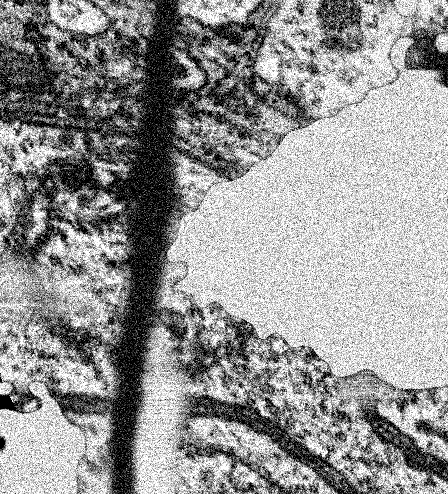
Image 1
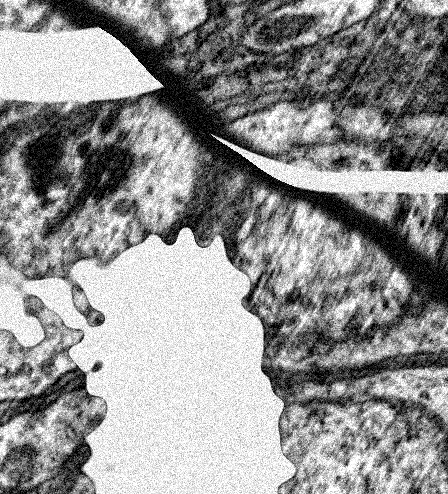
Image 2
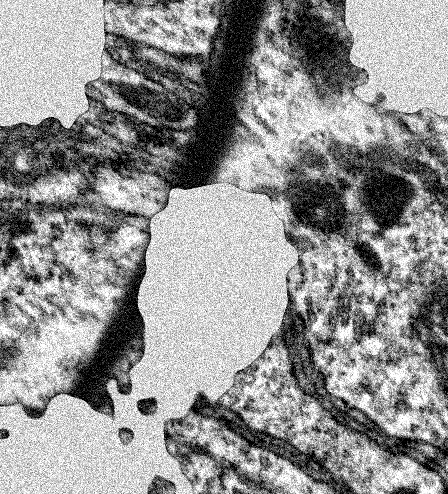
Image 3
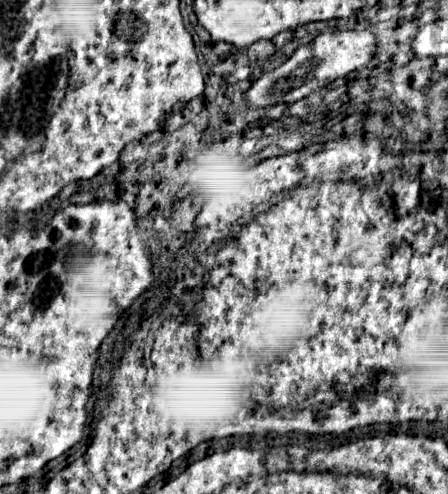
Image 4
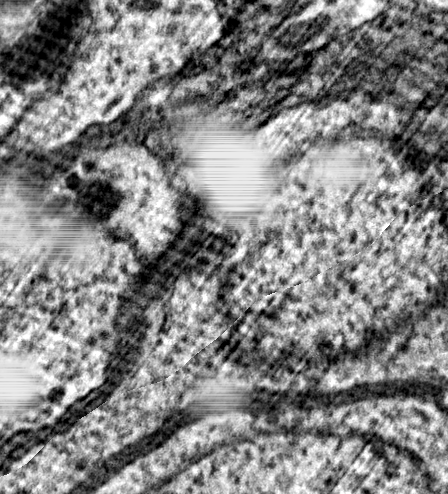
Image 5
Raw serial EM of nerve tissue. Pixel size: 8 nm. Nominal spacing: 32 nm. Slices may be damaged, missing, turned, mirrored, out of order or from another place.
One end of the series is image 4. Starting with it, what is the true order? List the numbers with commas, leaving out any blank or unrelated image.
4, 1, 5, 2, 3

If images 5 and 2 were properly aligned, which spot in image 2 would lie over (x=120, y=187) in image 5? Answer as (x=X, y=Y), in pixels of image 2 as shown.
(x=134, y=155)

